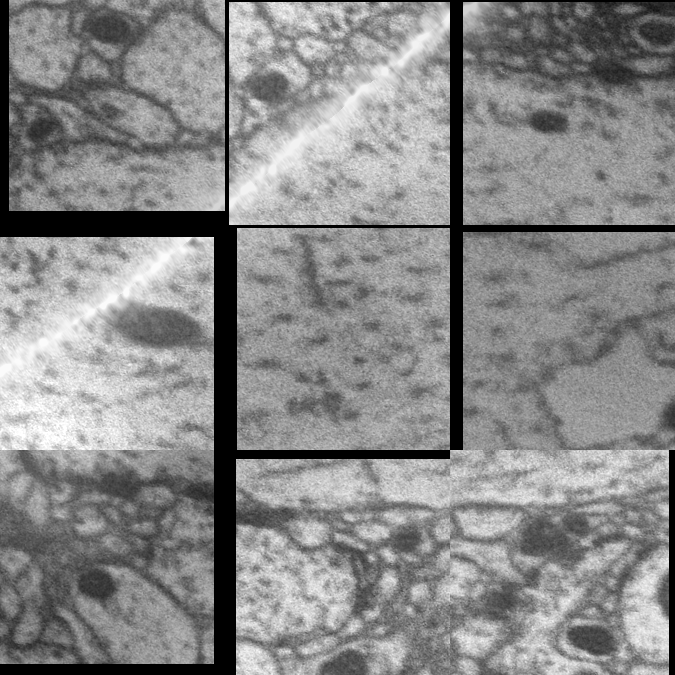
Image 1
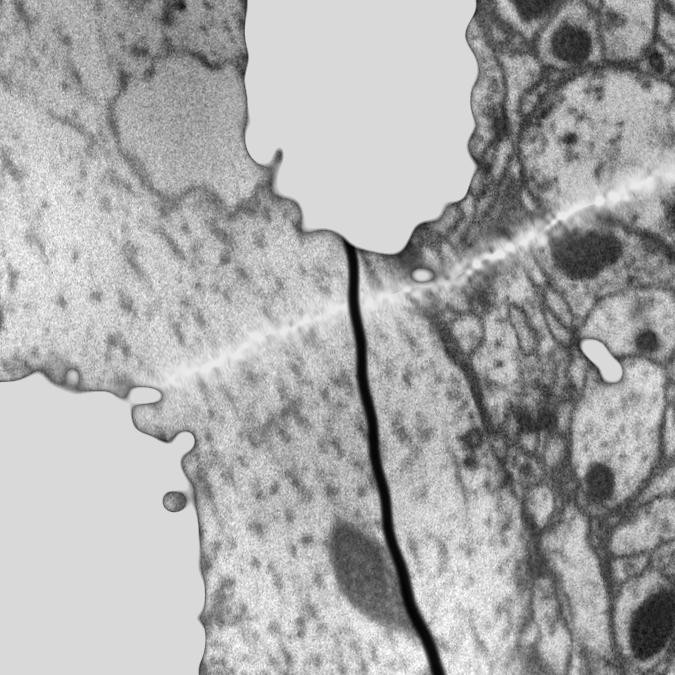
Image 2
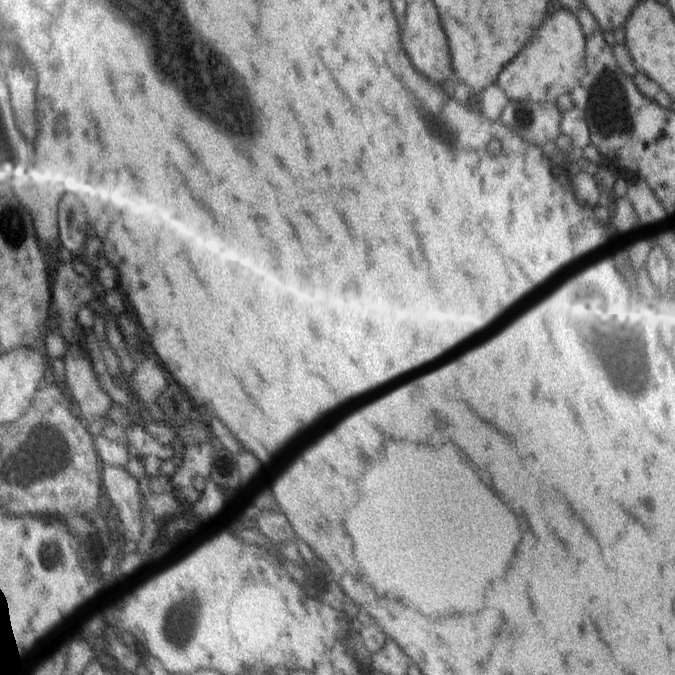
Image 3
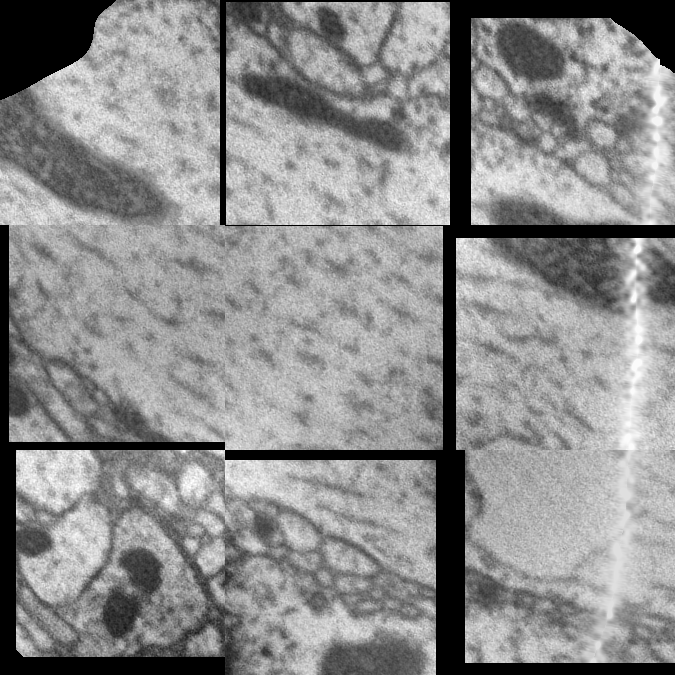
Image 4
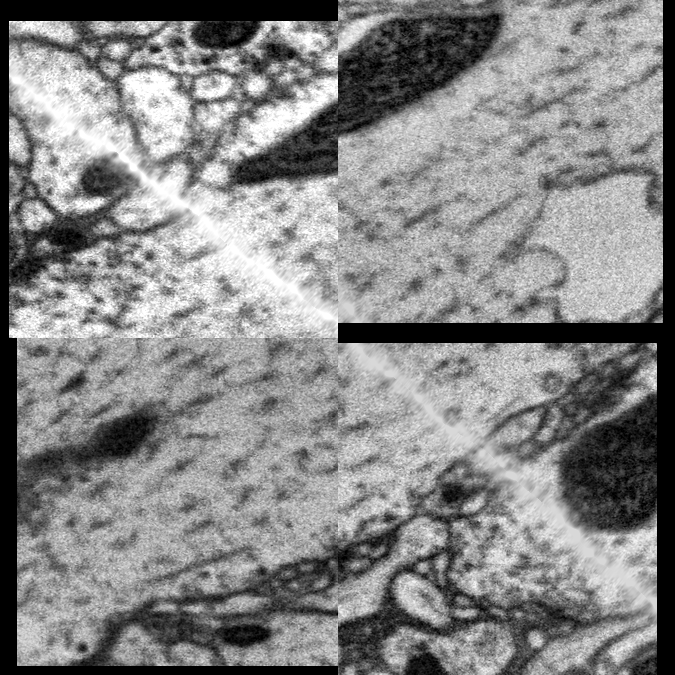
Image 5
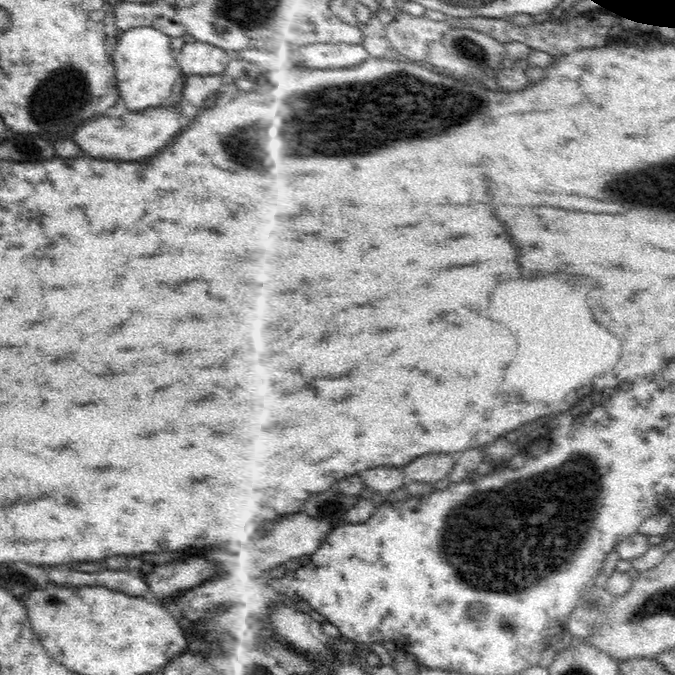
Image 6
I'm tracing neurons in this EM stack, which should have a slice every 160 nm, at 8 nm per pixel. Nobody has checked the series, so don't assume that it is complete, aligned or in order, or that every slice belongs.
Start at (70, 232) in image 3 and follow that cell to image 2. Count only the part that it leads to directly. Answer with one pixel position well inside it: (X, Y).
(538, 502)

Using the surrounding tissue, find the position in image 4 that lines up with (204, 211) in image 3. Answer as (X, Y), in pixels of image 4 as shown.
(195, 302)

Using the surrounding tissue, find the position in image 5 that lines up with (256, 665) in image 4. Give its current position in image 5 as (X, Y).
(578, 575)

